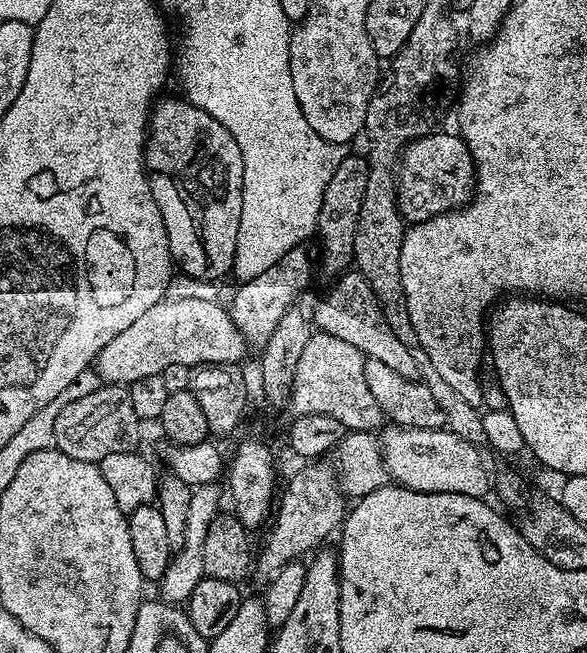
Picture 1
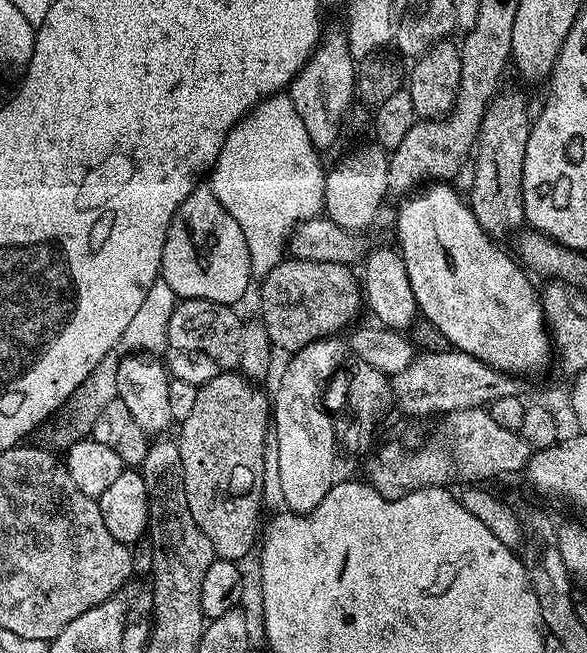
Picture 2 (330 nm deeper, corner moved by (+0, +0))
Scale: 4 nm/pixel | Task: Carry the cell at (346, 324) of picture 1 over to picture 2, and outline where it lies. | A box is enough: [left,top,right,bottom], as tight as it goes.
[259,258,362,353]

